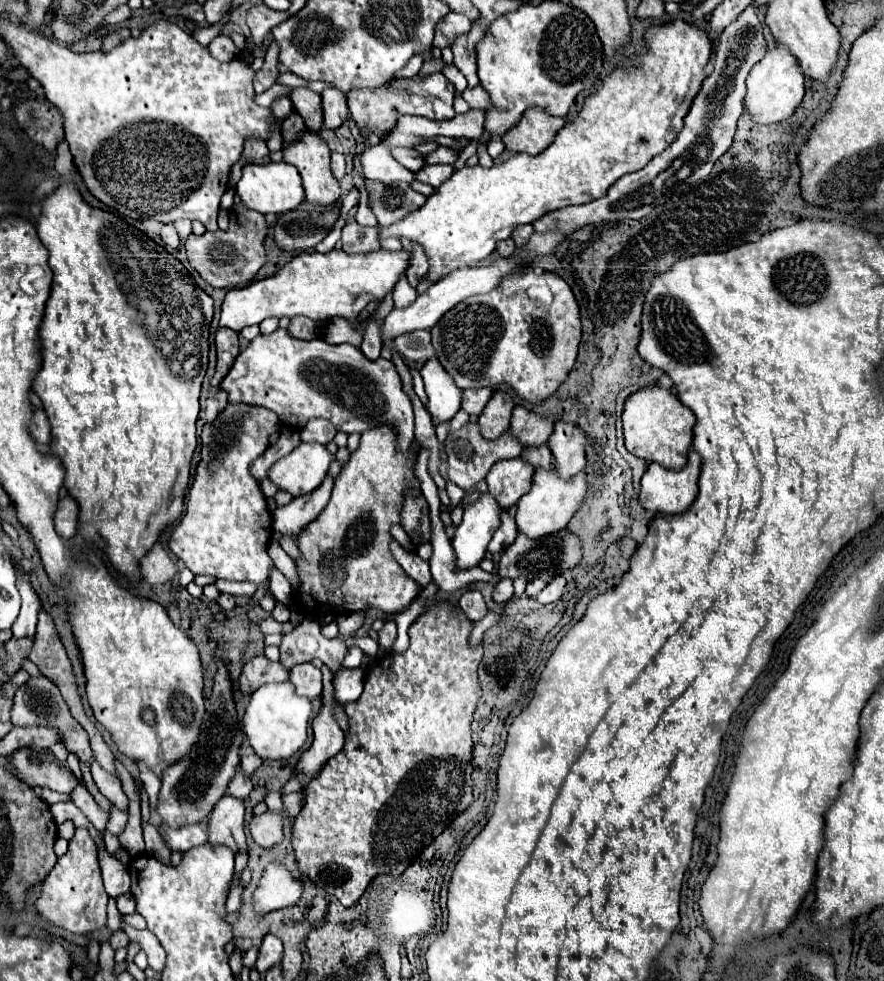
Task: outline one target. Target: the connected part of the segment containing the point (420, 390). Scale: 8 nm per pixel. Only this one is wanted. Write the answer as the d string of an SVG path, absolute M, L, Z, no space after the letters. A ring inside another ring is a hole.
M409 367L409 369L410 369L410 373L412 375L412 379L413 379L414 391L420 398L423 405L425 406L427 403L427 395L425 393L422 377L417 370L415 370L411 367Z

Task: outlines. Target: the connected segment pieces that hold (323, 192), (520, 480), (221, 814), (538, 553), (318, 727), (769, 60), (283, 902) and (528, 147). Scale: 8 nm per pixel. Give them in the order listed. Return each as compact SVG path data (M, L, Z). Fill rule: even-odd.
M305 129L297 141L285 143L281 153L283 161L299 169L309 203L331 205L341 195L341 187L329 167L331 151L319 133Z
M519 457L497 461L487 473L487 489L503 509L509 509L531 489L533 473L533 467Z
M223 795L209 815L209 845L225 845L233 853L245 853L245 831L243 831L243 801Z
M559 531L559 533L553 533L549 537L543 537L543 539L527 539L525 535L517 535L515 543L509 545L505 549L505 553L501 555L501 561L499 561L499 567L497 567L497 575L499 579L517 579L517 577L523 577L527 581L531 579L545 579L545 581L551 581L553 577L561 575L565 569L573 569L577 563L581 561L581 545L579 545L579 539L569 533L569 531Z
M323 705L319 715L313 719L313 745L299 757L295 765L295 775L315 775L321 767L343 747L343 731L331 713L331 707Z
M777 45L775 49L769 49L767 55L757 65L753 65L747 77L745 109L757 125L773 125L791 117L793 111L801 105L803 95L805 95L805 85L797 59L789 53L789 49Z
M271 863L265 869L259 887L253 895L253 907L259 915L265 915L269 911L295 905L301 893L303 893L301 881L293 879L283 865Z
M531 107L523 113L523 119L517 127L507 131L503 135L503 143L513 153L527 153L527 155L539 155L543 149L547 149L555 133L565 125L565 119L551 117L543 113L539 107Z

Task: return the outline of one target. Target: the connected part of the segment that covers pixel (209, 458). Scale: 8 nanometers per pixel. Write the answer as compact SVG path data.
M227 405L225 411L219 413L219 417L213 423L205 425L201 433L201 463L197 467L193 487L187 495L185 513L177 521L175 531L169 539L169 549L195 575L213 575L217 579L221 577L233 581L253 581L257 585L267 581L269 571L273 567L273 561L267 555L267 543L271 537L271 515L259 483L249 473L249 465L269 447L269 435L277 429L279 419L273 411L251 405Z

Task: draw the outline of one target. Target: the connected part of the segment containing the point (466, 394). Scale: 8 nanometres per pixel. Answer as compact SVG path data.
M469 389L463 391L463 401L461 401L461 409L465 409L469 415L479 415L481 409L485 407L485 403L491 397L491 389Z

